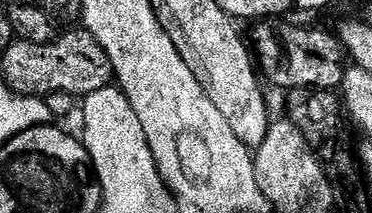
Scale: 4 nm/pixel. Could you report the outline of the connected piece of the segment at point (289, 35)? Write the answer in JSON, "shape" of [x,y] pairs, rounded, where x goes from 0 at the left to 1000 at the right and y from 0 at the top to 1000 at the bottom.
{"shape":[[[702,103],[675,183],[675,244],[699,352],[745,413],[860,413],[906,423],[933,315],[933,249],[903,164],[863,131],[796,131],[766,103]]]}

